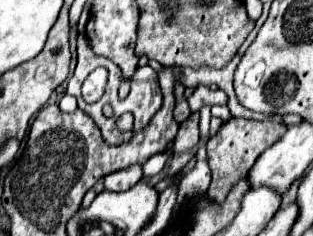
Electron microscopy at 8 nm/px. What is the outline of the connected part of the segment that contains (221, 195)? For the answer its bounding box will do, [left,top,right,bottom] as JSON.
[208,118,286,204]

